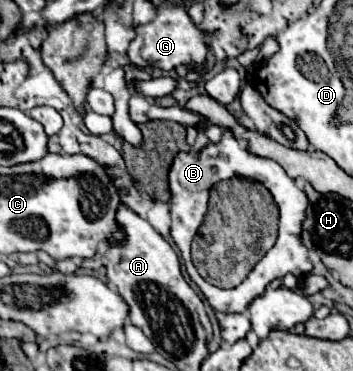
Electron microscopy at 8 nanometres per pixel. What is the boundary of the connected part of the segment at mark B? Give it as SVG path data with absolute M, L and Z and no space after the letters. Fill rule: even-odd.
M224 131L222 141L216 145L208 145L204 147L204 151L200 153L178 153L174 157L172 169L170 169L170 217L172 217L172 227L170 227L170 235L174 239L174 243L178 245L186 271L190 275L190 279L200 287L202 295L206 297L206 301L210 303L210 307L218 313L244 313L248 307L248 301L252 301L252 297L258 297L260 293L264 293L264 289L278 277L284 277L286 273L292 273L296 277L304 277L312 271L312 263L308 261L308 249L304 249L302 241L300 241L300 231L302 231L302 221L304 221L304 209L306 209L306 195L294 185L294 179L290 179L282 167L272 161L272 159L264 159L264 157L256 157L248 151L244 141L238 141L232 137L232 133ZM234 177L246 177L246 179L254 179L258 183L262 183L274 197L278 209L280 209L280 231L278 231L278 239L276 245L254 265L254 269L250 271L250 275L232 289L220 289L210 285L208 281L204 281L200 277L200 273L196 271L196 267L192 265L190 259L190 243L194 239L194 235L198 233L200 225L204 223L204 217L208 213L208 197L210 197L210 189L222 181L222 179L234 179Z

